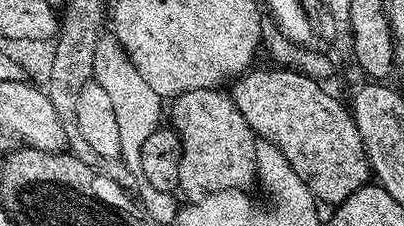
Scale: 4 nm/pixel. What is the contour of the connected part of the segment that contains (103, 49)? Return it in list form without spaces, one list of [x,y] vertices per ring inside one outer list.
[[[103,33],[98,38],[93,78],[112,97],[112,109],[116,109],[116,121],[120,129],[122,146],[120,163],[123,163],[132,173],[137,172],[140,149],[144,149],[144,141],[148,141],[148,137],[152,137],[156,129],[156,122],[154,123],[156,96],[151,86],[140,79],[140,74],[133,68],[128,53],[121,47],[120,41],[113,33]]]

